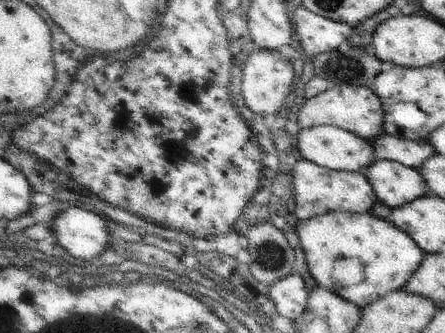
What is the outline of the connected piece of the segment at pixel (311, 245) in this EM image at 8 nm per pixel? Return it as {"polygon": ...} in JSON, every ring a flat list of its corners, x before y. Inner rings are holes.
{"polygon":[[330,211,309,219,299,220,296,226,300,244,313,279,317,285,329,288,334,294,354,303,362,310,369,304,391,292,403,289,409,278,423,263,425,252,407,235,390,221,380,220,370,213,347,213]]}

